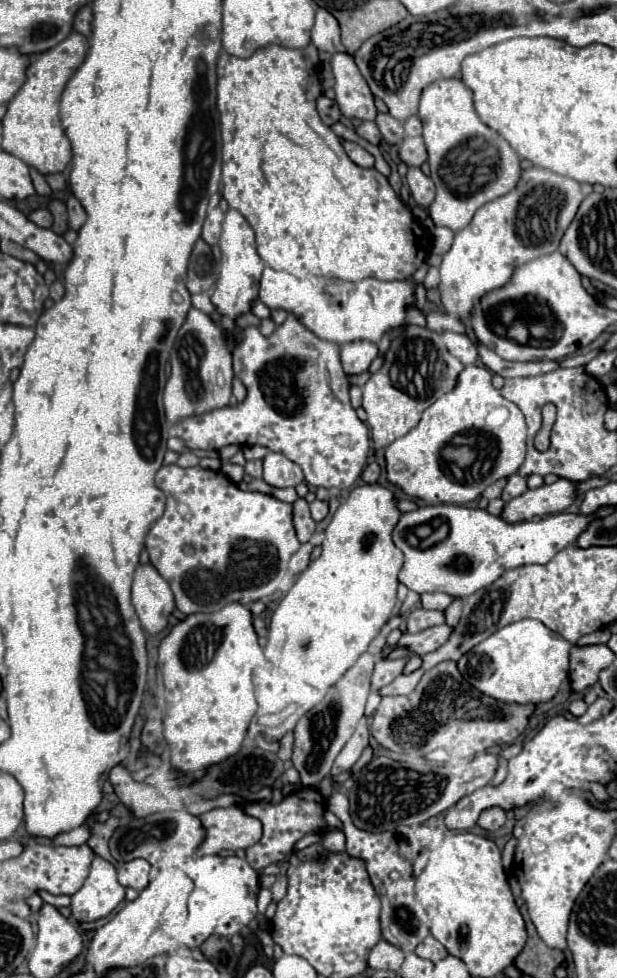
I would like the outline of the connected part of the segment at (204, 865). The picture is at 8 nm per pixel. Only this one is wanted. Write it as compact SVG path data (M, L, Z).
M221 856L191 860L185 866L185 872L195 882L195 888L189 896L189 914L187 922L171 930L171 936L177 938L187 948L199 948L211 934L233 936L243 930L257 916L257 894L259 894L259 872L253 870L247 860L233 856L233 860L221 860Z

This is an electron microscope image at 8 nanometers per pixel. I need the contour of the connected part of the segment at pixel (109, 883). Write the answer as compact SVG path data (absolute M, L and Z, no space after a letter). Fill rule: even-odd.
M95 856L85 884L71 896L71 910L77 922L93 922L115 910L125 898L125 888L117 882L113 864Z

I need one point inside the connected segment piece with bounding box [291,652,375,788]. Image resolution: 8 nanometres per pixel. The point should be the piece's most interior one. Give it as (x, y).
(319, 736)

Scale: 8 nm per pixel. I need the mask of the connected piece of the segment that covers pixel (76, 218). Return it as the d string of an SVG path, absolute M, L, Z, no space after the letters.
M73 196L67 200L67 214L69 214L69 228L73 228L73 230L79 230L87 218L83 206Z

